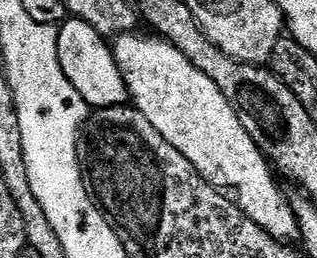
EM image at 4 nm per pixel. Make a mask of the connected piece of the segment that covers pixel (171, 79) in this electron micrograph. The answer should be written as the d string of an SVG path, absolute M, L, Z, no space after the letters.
M135 31L115 36L112 41L115 61L122 72L134 108L144 115L144 119L148 119L148 123L152 123L152 127L156 127L156 131L160 131L160 135L164 135L164 139L168 139L168 143L172 143L172 147L176 147L176 151L180 151L180 155L184 155L184 159L188 159L188 163L192 163L192 167L196 167L208 184L228 191L234 204L244 211L244 215L248 215L248 219L252 219L261 229L268 230L278 241L293 242L298 237L298 220L290 206L291 198L282 194L278 186L279 178L272 172L271 162L254 142L252 135L244 131L238 113L230 106L228 99L224 99L220 87L216 87L216 83L212 83L204 71L196 71L196 67L192 67L189 59L180 55L172 43L157 35L149 36Z

